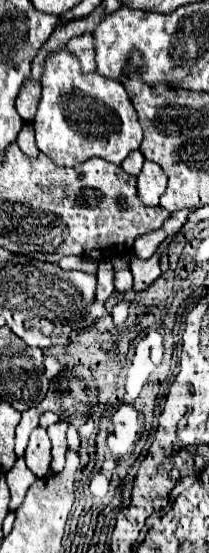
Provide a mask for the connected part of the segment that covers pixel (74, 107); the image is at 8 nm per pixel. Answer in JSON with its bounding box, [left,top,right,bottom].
[32,34,142,166]

